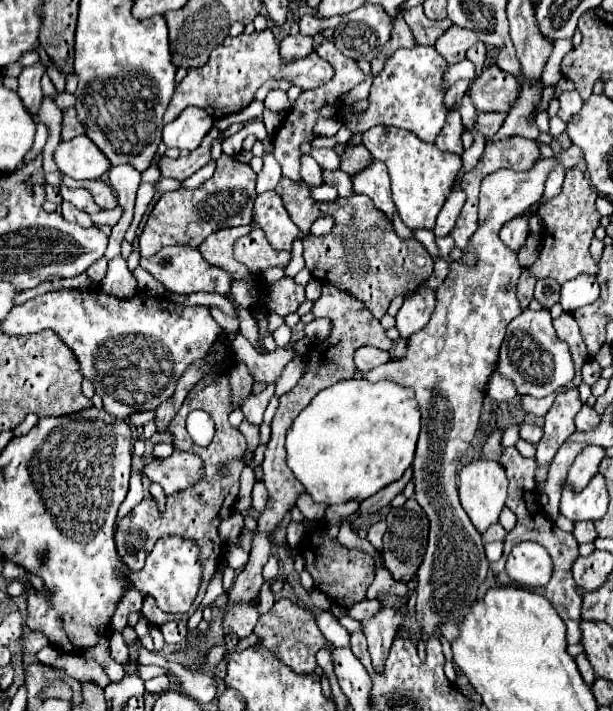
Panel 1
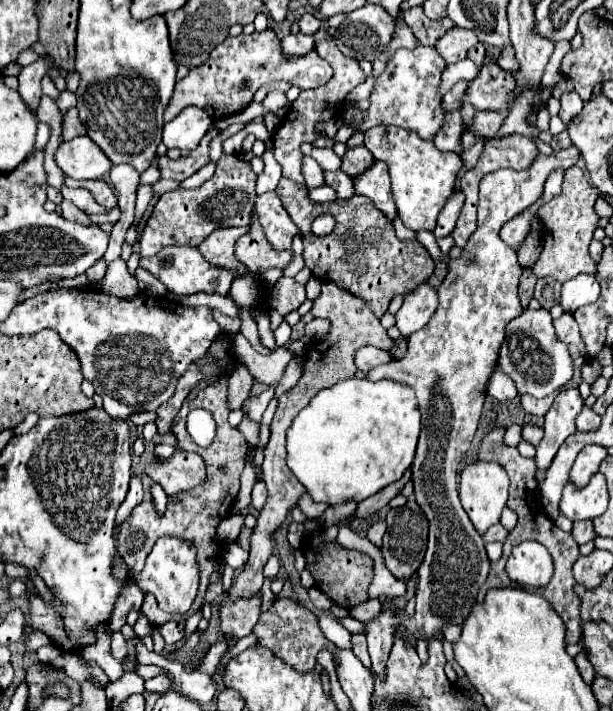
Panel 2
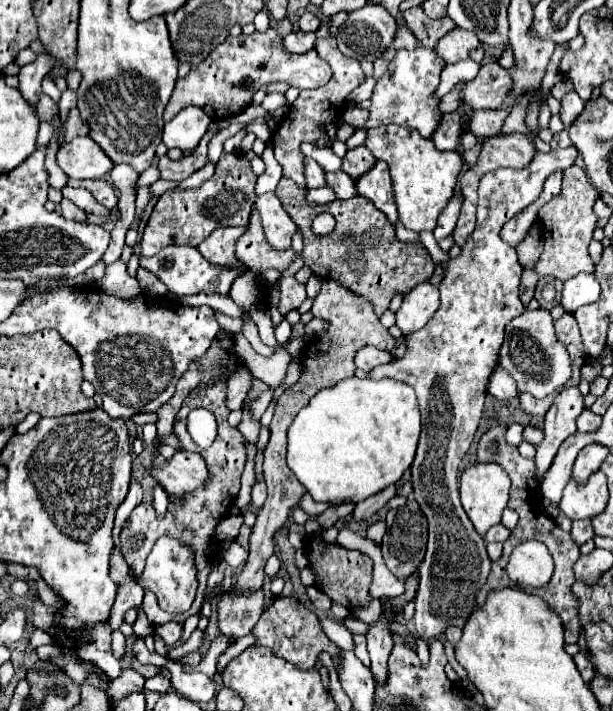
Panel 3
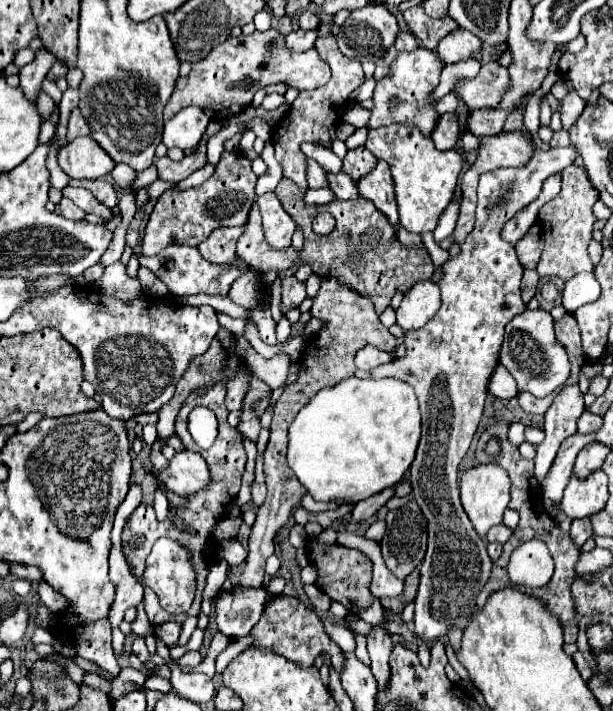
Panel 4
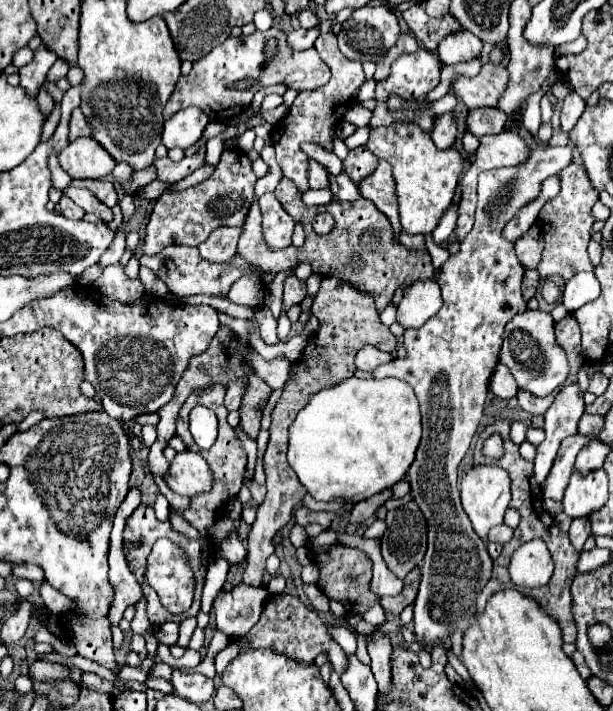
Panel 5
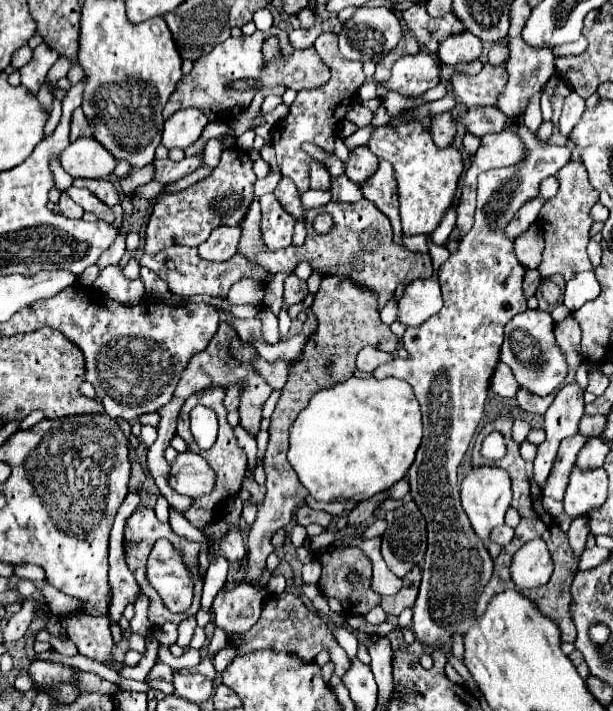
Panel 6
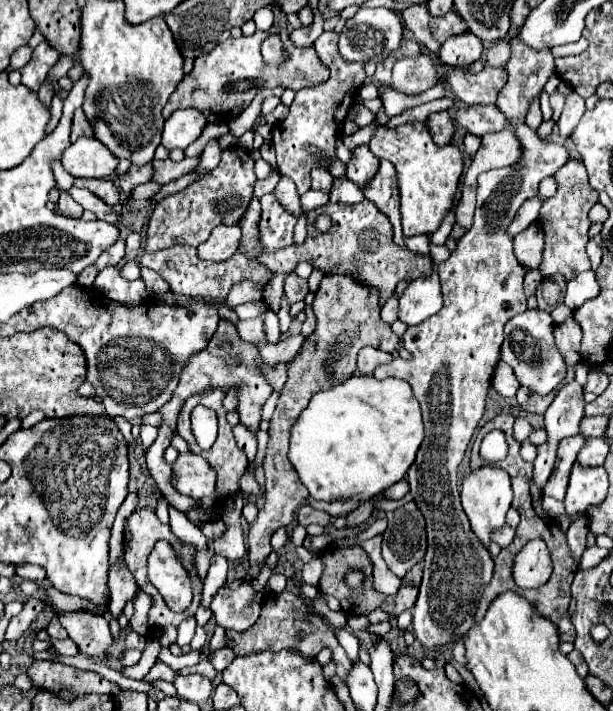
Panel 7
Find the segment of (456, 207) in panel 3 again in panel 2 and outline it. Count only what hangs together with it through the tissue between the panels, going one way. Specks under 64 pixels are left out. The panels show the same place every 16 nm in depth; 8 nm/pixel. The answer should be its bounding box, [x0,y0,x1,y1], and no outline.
[434,192,464,240]

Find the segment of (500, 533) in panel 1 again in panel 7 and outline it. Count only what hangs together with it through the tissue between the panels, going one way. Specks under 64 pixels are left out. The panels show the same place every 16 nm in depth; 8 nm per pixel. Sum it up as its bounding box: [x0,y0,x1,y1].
[492,526,516,548]

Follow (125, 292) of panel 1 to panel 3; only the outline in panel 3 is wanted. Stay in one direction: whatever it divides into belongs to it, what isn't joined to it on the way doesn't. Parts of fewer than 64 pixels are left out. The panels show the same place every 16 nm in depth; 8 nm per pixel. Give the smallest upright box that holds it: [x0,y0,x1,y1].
[95,262,142,300]

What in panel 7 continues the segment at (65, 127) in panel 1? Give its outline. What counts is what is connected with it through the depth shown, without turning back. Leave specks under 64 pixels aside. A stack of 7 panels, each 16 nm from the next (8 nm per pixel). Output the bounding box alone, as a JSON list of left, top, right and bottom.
[70,108,94,142]

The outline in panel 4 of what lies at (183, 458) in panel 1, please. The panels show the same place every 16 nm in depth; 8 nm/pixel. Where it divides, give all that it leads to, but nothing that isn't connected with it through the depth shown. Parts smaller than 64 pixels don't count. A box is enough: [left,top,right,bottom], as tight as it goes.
[160,450,212,496]

